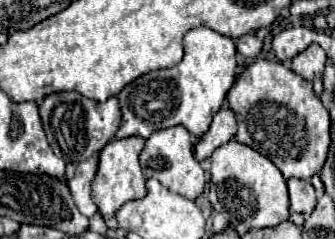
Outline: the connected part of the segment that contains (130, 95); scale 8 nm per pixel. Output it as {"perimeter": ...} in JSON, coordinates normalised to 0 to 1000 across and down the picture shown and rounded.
{"perimeter":[[[600,109],[552,142],[546,218],[546,251],[528,276],[504,293],[439,301],[355,385],[349,410],[367,469],[367,510],[343,577],[445,577],[463,544],[528,519],[552,527],[588,577],[600,577],[624,544],[636,477],[660,452],[684,368],[701,343],[701,176],[684,151]]]}

